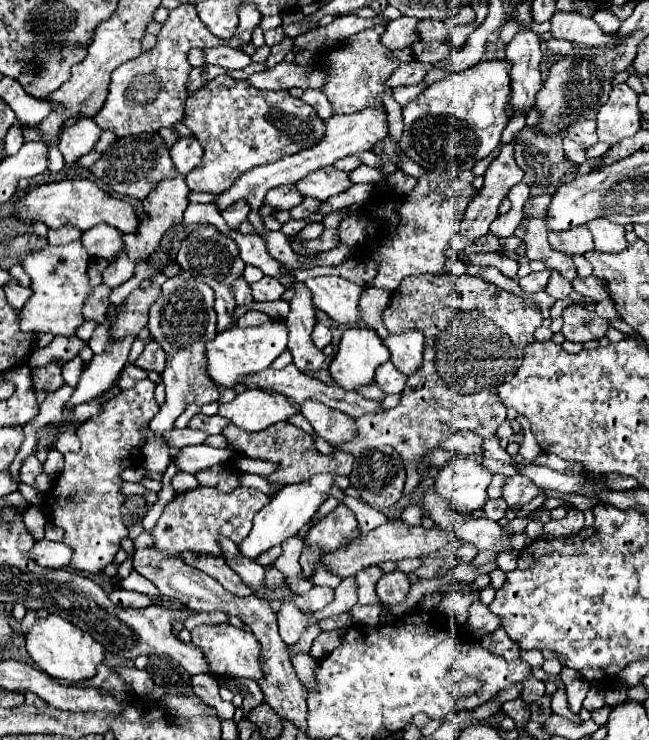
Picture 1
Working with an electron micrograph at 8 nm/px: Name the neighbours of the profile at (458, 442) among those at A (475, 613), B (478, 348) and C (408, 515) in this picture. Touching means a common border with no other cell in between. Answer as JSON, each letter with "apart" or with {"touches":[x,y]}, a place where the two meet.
{"A":"apart","B":{"touches":[458,430]},"C":"apart"}

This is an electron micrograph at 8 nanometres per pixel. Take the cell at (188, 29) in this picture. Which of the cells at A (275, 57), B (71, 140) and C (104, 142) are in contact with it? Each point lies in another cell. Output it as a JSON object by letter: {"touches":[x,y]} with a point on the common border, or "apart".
{"A":"apart","B":{"touches":[97,123]},"C":{"touches":[111,130]}}

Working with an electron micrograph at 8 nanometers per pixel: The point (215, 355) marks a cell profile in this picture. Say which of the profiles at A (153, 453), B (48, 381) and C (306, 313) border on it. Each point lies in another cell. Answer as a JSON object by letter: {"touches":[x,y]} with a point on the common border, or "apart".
{"A":{"touches":[206,361]},"B":"apart","C":{"touches":[288,333]}}

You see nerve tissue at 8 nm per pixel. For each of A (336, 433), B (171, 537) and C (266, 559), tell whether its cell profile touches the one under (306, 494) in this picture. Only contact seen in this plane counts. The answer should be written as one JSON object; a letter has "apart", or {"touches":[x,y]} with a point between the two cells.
{"A":"apart","B":{"touches":[252,521]},"C":{"touches":[268,549]}}

